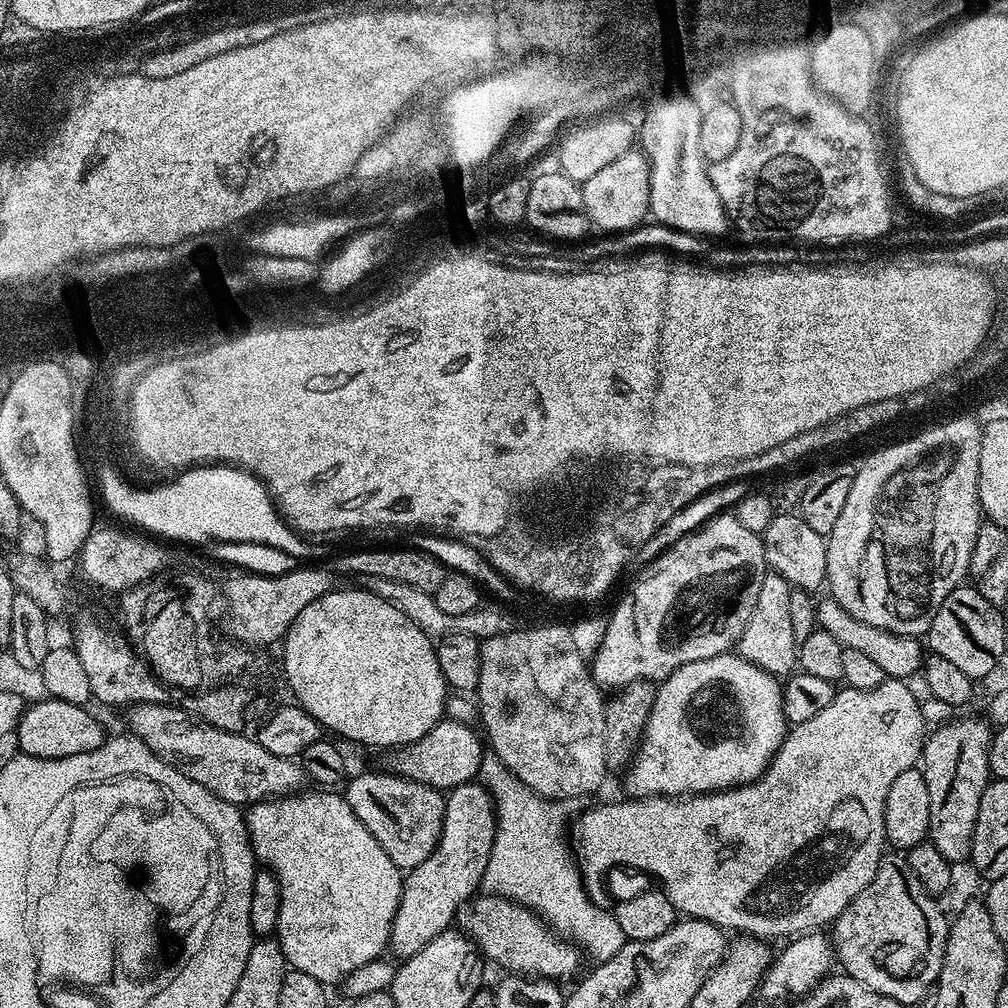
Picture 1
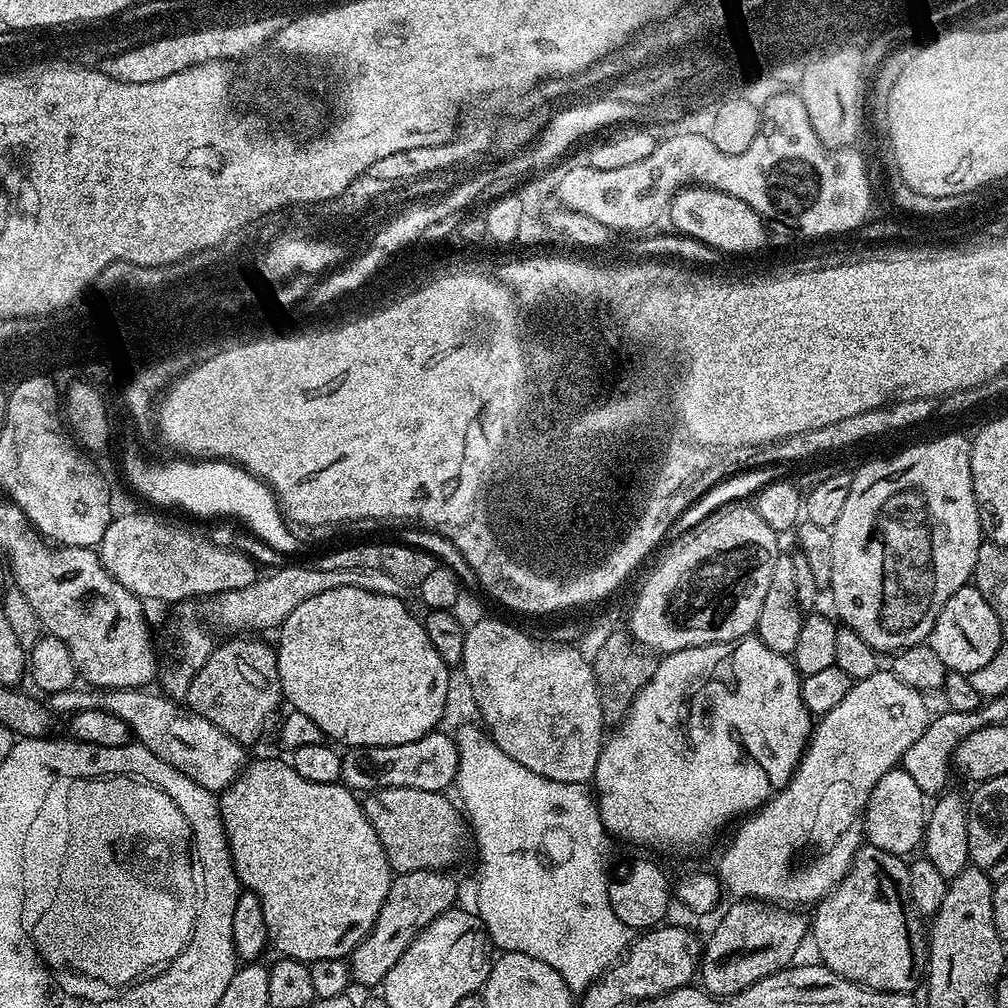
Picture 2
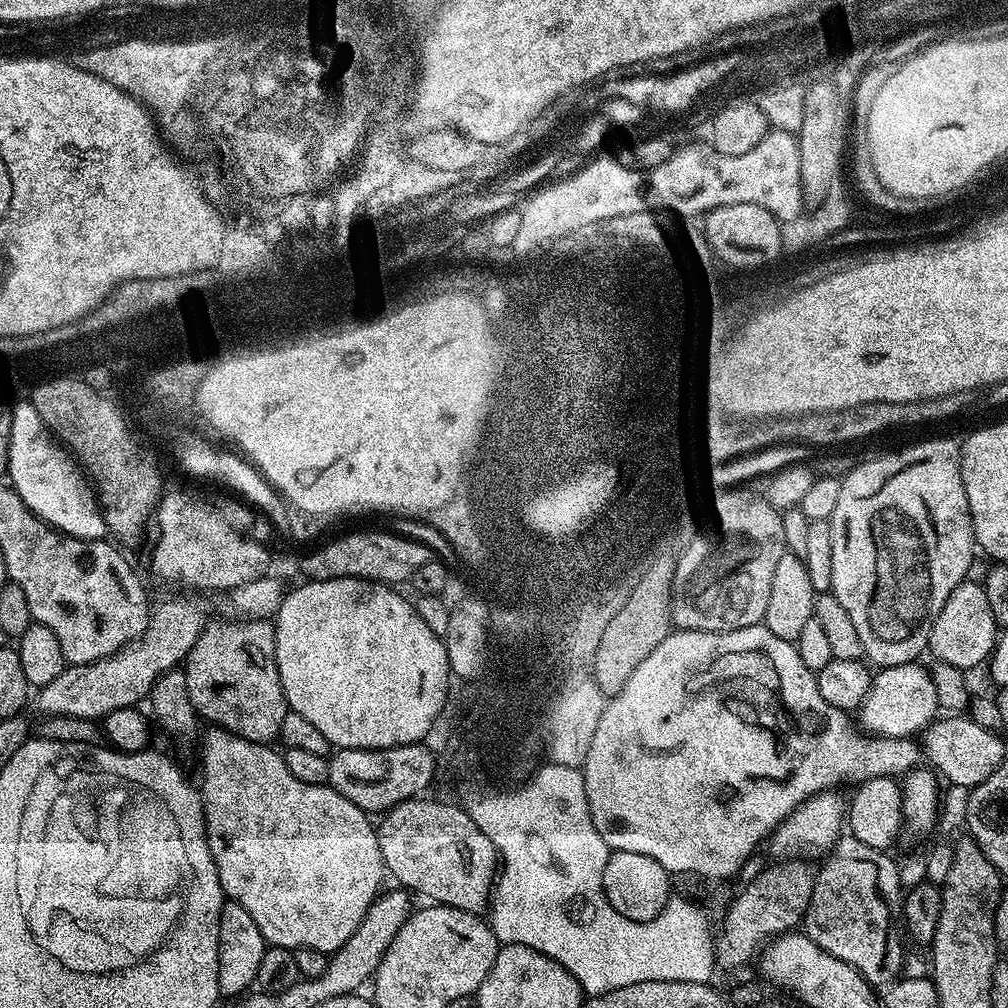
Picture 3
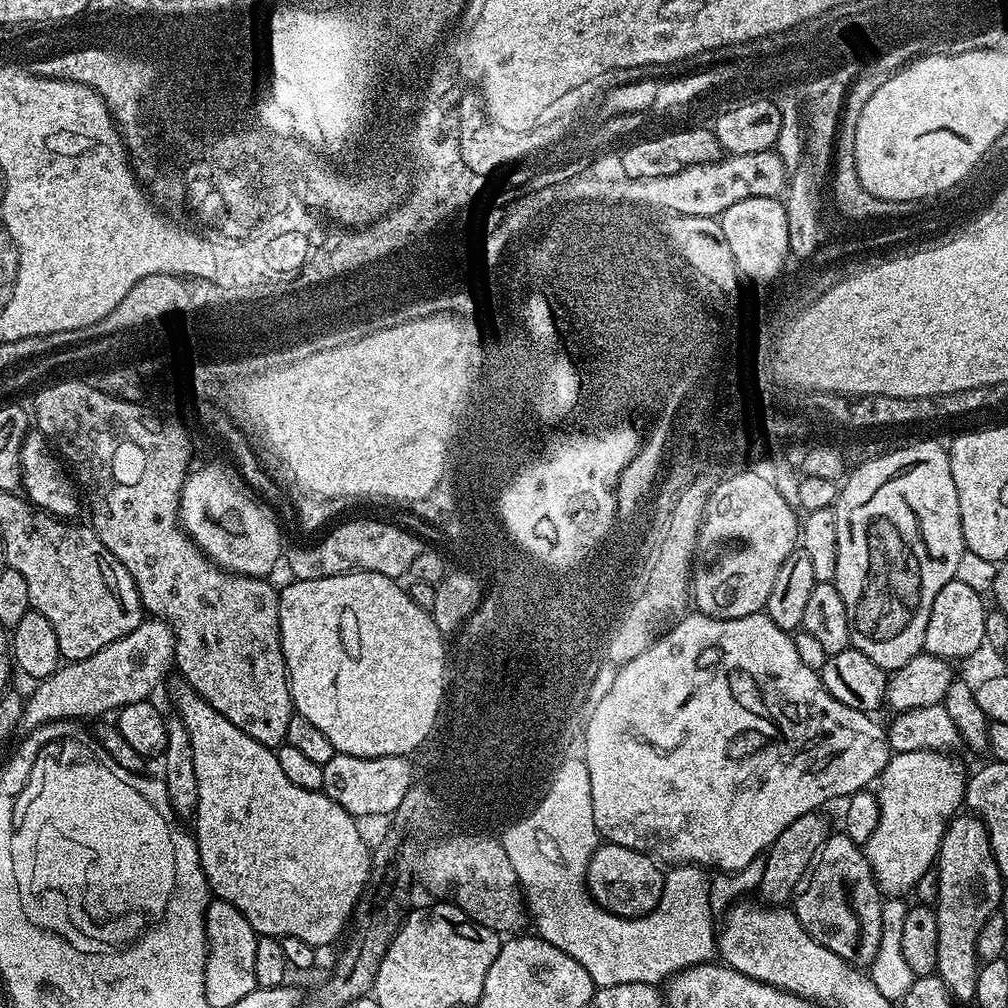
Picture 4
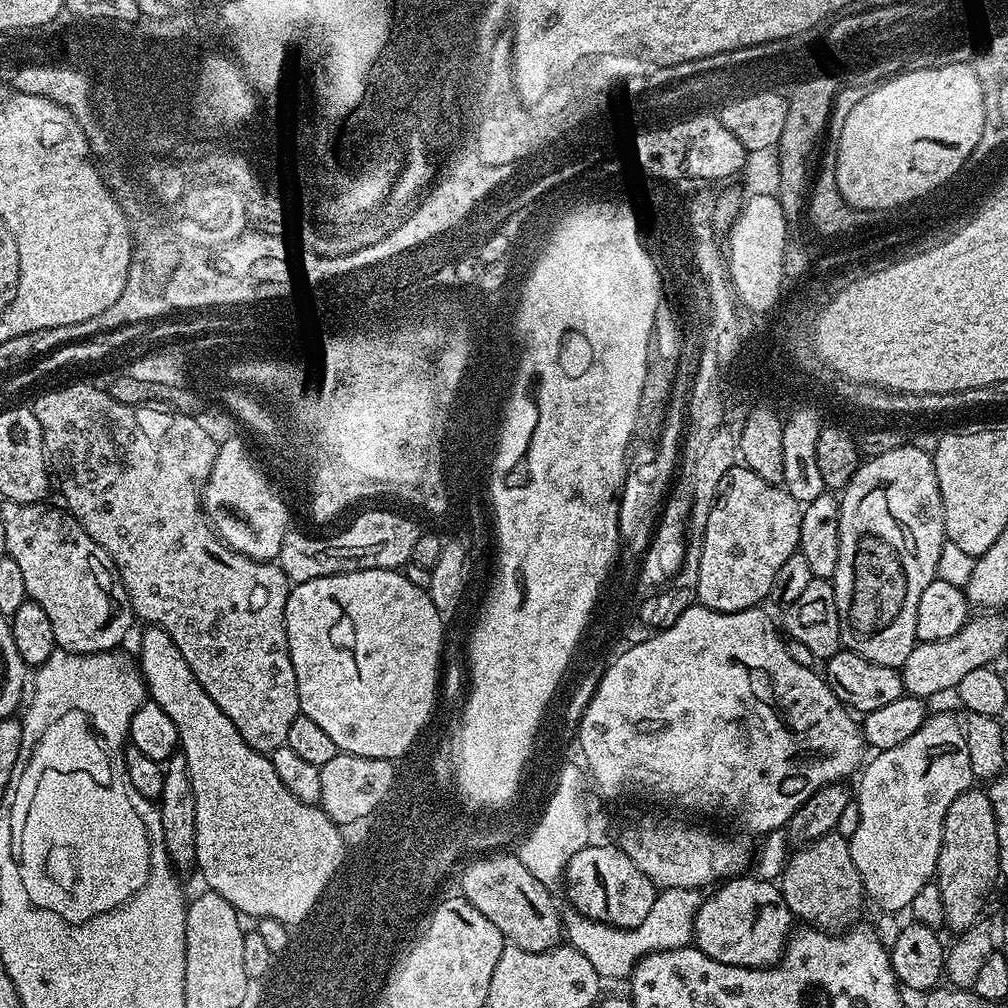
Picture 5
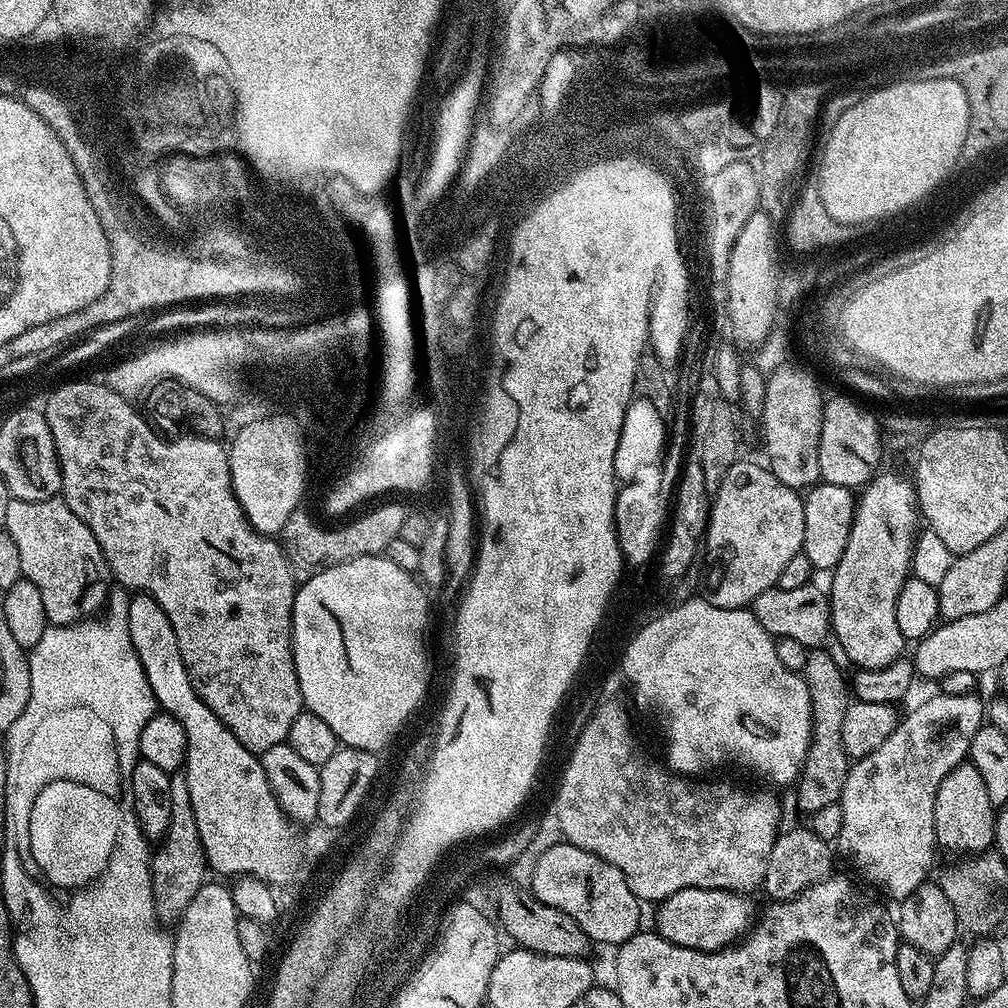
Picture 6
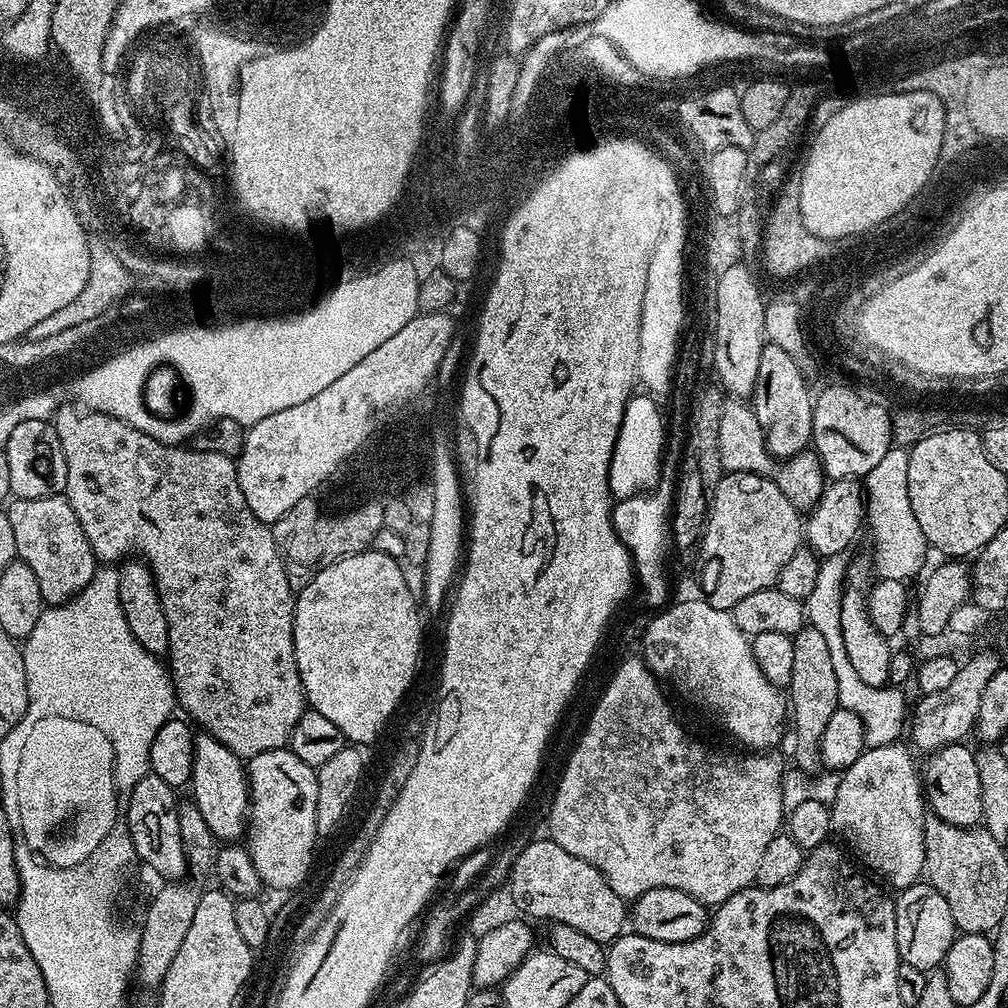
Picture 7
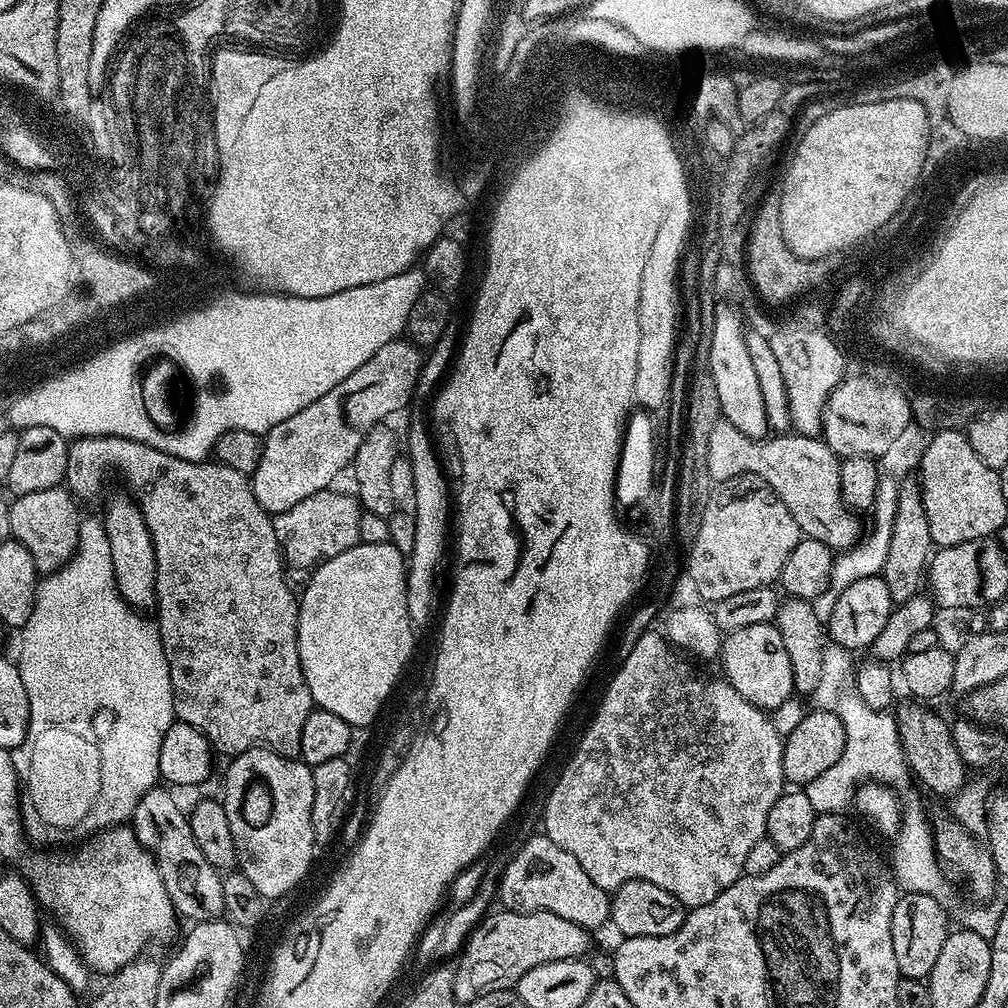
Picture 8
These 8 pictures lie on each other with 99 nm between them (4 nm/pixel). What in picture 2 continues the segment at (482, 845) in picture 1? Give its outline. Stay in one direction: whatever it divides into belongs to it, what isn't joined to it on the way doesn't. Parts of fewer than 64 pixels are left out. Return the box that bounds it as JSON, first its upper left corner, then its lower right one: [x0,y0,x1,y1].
[350,870,457,985]

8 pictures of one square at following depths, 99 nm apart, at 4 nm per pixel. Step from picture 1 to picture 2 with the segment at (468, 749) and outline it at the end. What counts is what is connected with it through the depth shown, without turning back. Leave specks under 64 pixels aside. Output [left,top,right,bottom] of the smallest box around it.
[340,731,459,794]

